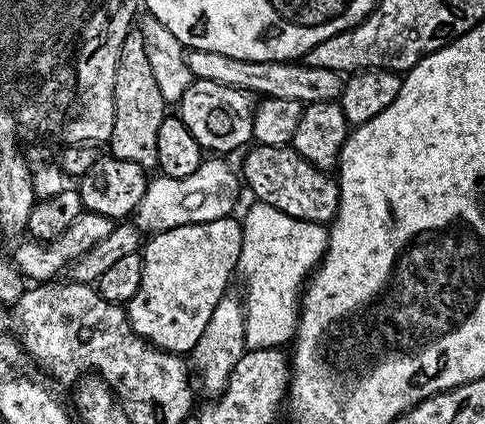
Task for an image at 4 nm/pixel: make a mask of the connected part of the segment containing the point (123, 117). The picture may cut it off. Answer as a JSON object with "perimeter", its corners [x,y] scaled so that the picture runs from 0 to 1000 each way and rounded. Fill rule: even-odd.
{"perimeter":[[[270,73],[260,80],[256,111],[247,111],[247,139],[239,149],[235,297],[223,335],[225,368],[280,384],[303,403],[324,401],[322,325],[330,321],[330,290],[338,290],[344,271],[346,245],[305,149],[297,92],[285,73]]]}

